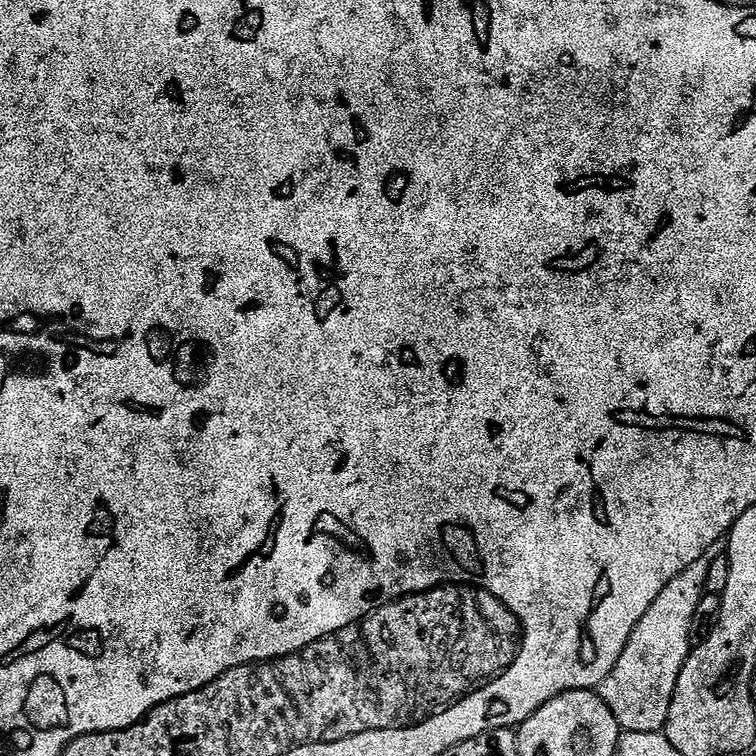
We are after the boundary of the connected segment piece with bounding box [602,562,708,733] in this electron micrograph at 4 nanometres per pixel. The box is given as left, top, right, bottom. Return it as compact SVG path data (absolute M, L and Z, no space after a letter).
M701 562L690 566L669 582L666 590L658 594L650 610L641 618L639 626L633 630L614 670L604 681L604 701L624 732L663 733L667 729L678 678L693 643L692 626L699 602L705 594L707 570L707 563Z

